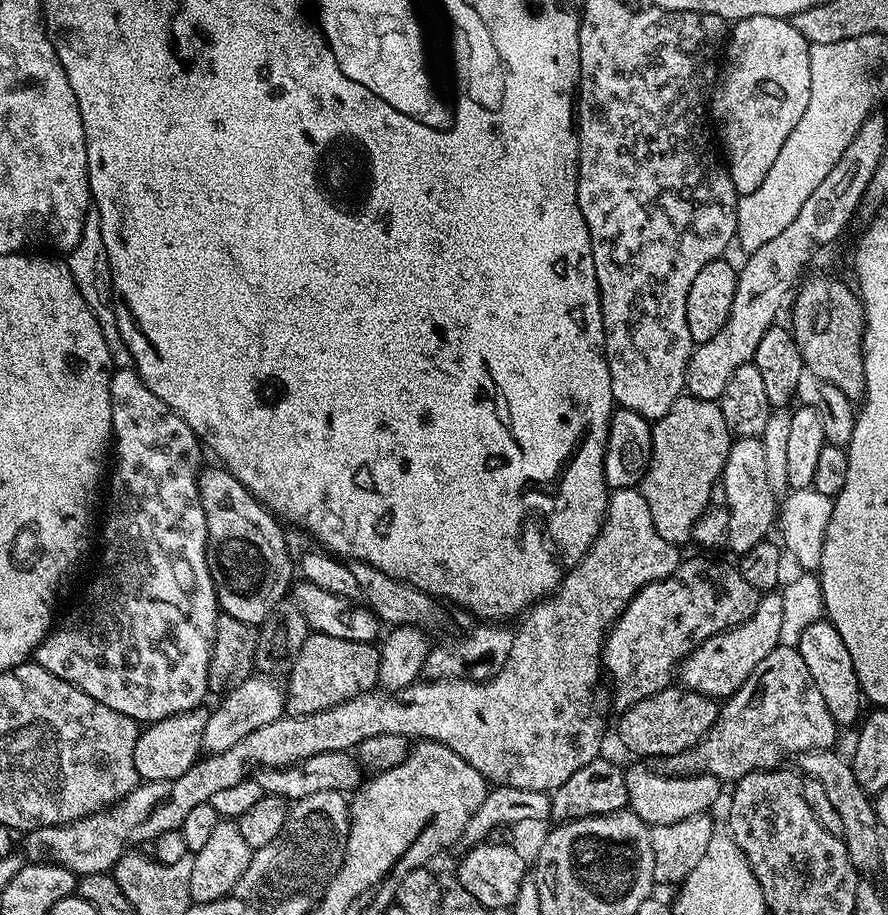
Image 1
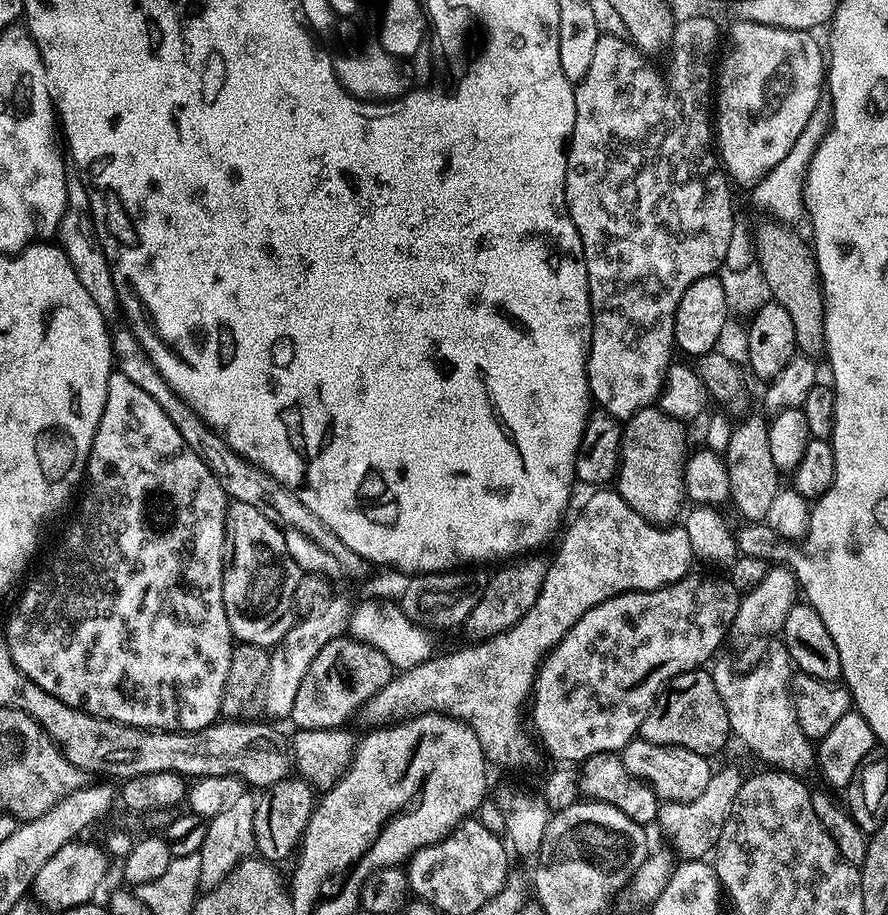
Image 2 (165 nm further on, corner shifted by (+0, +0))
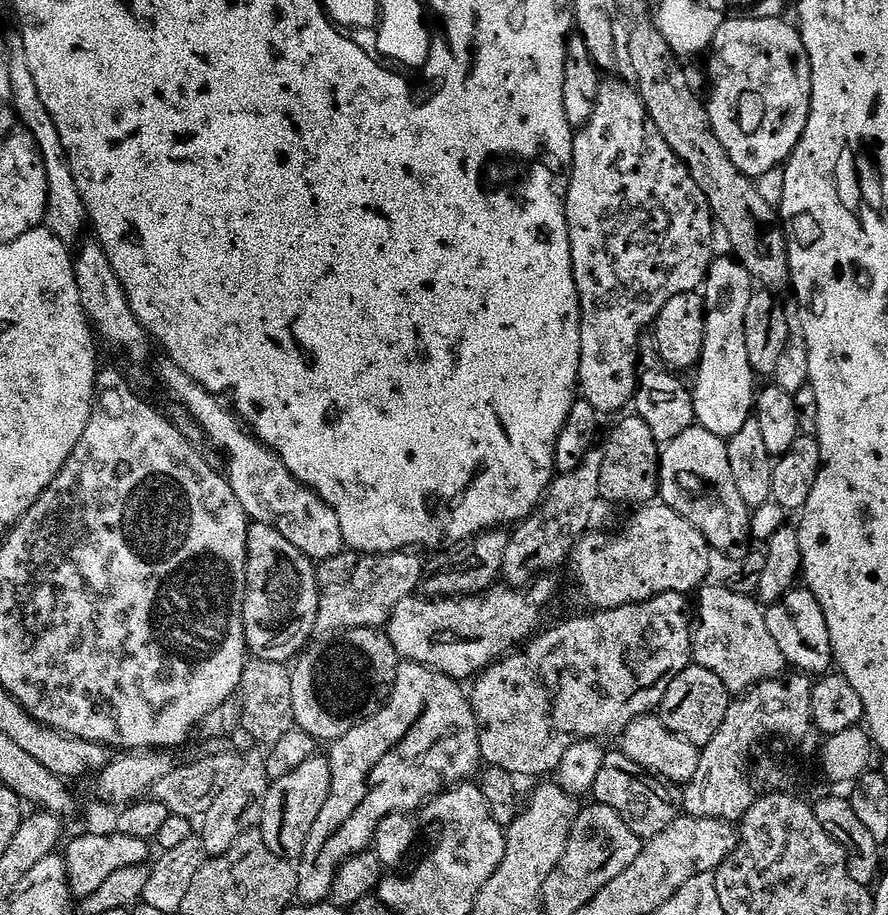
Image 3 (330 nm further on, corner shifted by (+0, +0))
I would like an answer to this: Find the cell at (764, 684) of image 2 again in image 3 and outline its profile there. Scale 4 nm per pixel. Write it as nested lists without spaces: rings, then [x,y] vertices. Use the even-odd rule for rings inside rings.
[[[708,582],[695,593],[694,619],[691,621],[692,629],[692,659],[691,663],[711,670],[722,678],[722,686],[726,686],[729,693],[739,694],[747,692],[757,680],[774,680],[785,671],[786,665],[782,650],[774,643],[774,637],[766,626],[764,608],[761,601],[749,594],[738,594],[730,590],[723,583],[712,584]]]

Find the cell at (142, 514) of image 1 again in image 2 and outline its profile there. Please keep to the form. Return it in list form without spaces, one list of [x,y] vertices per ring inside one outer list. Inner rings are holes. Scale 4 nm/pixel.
[[[115,370],[108,379],[106,406],[94,434],[92,452],[88,456],[86,484],[89,484],[88,500],[80,512],[81,524],[72,528],[64,536],[64,552],[52,560],[52,565],[37,580],[28,584],[28,589],[16,604],[16,613],[8,620],[6,639],[12,661],[16,669],[30,678],[42,690],[54,694],[66,706],[90,713],[103,720],[113,720],[119,724],[129,724],[135,728],[159,728],[165,732],[197,732],[217,723],[222,706],[222,694],[226,686],[226,674],[230,674],[230,658],[234,647],[234,637],[230,622],[226,618],[226,606],[222,602],[222,578],[224,577],[224,527],[226,510],[230,503],[224,495],[218,478],[186,446],[186,438],[178,434],[174,422],[166,418],[166,410],[136,386],[126,374]]]

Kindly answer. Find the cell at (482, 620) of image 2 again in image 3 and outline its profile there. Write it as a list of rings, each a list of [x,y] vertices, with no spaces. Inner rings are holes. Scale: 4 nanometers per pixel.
[[[592,448],[582,463],[574,470],[553,475],[552,482],[540,498],[540,503],[525,520],[519,521],[508,532],[506,554],[502,557],[500,576],[503,583],[513,588],[523,588],[538,576],[551,573],[572,555],[572,547],[589,531],[592,511],[598,505],[598,470],[602,470],[602,450]]]

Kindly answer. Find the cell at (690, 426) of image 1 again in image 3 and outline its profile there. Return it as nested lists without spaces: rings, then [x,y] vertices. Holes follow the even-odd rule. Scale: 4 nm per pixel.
[[[623,416],[619,417],[621,420],[608,433],[603,433],[599,445],[602,450],[602,470],[598,470],[596,494],[601,501],[613,500],[616,504],[636,506],[651,501],[657,495],[661,449],[654,434],[650,434],[650,426],[646,426],[640,416]]]

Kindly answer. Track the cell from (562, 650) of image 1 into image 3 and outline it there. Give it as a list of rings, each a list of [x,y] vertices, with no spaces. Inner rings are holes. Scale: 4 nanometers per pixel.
[[[661,502],[645,503],[633,512],[636,513],[625,522],[624,528],[612,533],[589,530],[572,547],[570,557],[572,580],[576,583],[581,598],[588,603],[589,609],[599,610],[622,606],[629,602],[638,602],[657,596],[659,592],[688,594],[699,589],[709,579],[708,567],[712,564],[714,552],[702,533],[686,518],[680,517],[670,506]]]

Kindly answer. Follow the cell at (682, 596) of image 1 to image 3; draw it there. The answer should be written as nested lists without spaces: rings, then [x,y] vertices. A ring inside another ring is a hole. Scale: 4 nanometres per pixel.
[[[659,592],[638,602],[588,610],[585,616],[572,616],[553,628],[545,627],[519,650],[492,661],[471,681],[472,688],[470,684],[481,761],[520,778],[551,773],[570,742],[615,737],[626,722],[659,709],[670,678],[692,659],[690,604],[684,600],[683,592]]]

